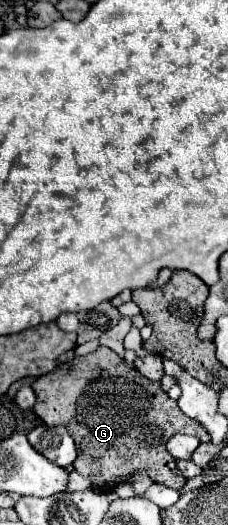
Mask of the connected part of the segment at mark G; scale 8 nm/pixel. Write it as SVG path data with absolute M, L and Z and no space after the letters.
M98 347L96 351L74 357L68 363L62 363L56 367L56 371L38 377L34 383L36 393L36 405L34 413L48 425L66 425L70 435L76 441L78 447L78 459L74 461L74 469L82 475L92 477L94 489L110 491L118 485L120 477L126 477L138 469L146 469L152 477L152 481L162 483L172 489L182 489L186 483L186 477L180 475L176 461L166 451L166 441L176 433L190 433L198 439L208 439L208 431L194 419L186 417L178 403L170 399L162 389L158 381L150 381L144 375L140 375L136 369L130 369L112 349Z

